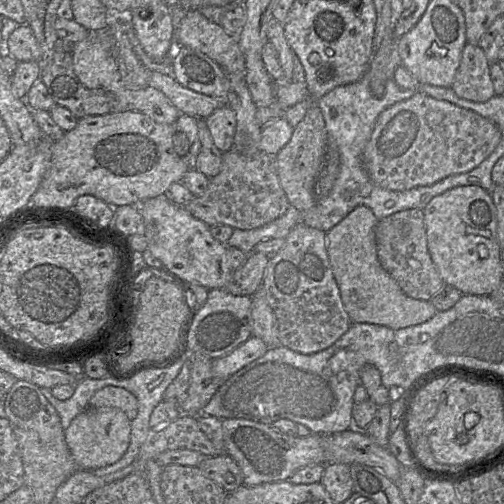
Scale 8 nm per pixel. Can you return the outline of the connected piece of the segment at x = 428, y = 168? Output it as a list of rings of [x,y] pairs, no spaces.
[[[415,93],[386,108],[378,116],[363,152],[363,165],[376,185],[392,191],[410,190],[418,186],[430,186],[448,176],[473,170],[495,150],[500,140],[501,131],[493,121],[450,102]]]

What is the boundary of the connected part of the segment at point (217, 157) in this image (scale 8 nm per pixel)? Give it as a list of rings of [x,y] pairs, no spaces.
[[[198,119],[198,131],[201,148],[192,167],[212,178],[221,170],[223,153],[216,147],[205,119]]]

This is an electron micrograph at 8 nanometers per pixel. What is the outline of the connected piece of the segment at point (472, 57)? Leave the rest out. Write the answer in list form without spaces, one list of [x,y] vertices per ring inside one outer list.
[[[467,42],[451,88],[460,98],[486,102],[495,95],[490,66],[481,47]]]

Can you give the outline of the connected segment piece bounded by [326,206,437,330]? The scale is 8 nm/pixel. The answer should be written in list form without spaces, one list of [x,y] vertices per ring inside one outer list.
[[[357,206],[326,234],[327,252],[341,300],[351,323],[370,323],[398,330],[430,320],[437,312],[431,301],[407,296],[382,268],[376,252],[378,219],[366,206]]]

